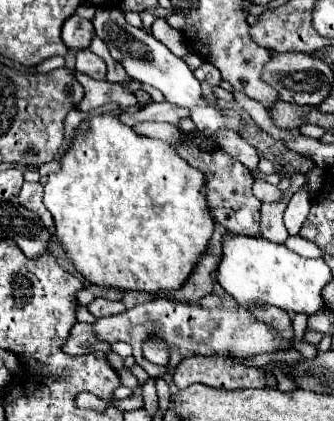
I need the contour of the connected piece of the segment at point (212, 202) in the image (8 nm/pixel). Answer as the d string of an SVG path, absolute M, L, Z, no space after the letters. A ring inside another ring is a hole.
M189 140L175 146L175 150L189 166L195 166L197 170L203 172L203 176L205 176L205 198L207 198L207 206L211 210L211 216L233 234L261 236L259 234L261 202L253 196L253 190L251 190L253 174L237 158L233 158L231 154L227 154L221 148L201 150L197 144L187 144L187 142Z

